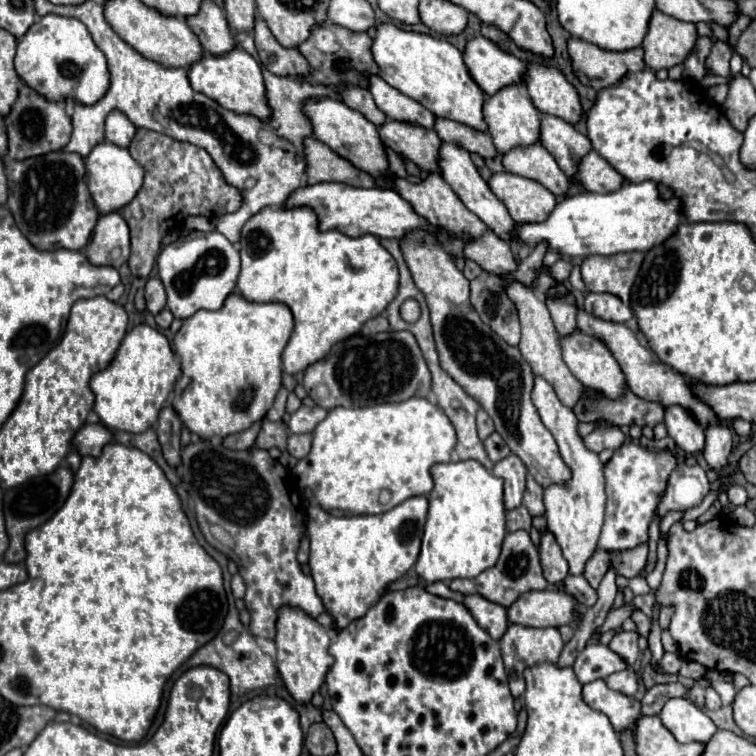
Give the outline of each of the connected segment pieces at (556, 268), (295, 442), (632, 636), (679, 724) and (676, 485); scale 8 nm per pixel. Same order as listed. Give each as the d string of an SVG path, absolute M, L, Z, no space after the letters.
M555 262L553 266L551 266L551 276L557 280L557 282L565 282L567 278L569 278L569 274L571 274L571 264L569 262Z
M291 434L287 442L287 452L295 458L305 458L311 450L311 434Z
M619 632L615 634L615 638L611 640L611 650L615 650L617 654L623 654L625 662L629 666L633 666L639 658L639 646L637 646L639 634L637 632Z
M671 698L659 718L677 742L709 742L717 732L715 722L687 698Z
M679 464L669 478L667 492L659 504L659 518L673 510L687 510L699 506L705 494L709 492L709 482L705 470L701 466L687 466Z

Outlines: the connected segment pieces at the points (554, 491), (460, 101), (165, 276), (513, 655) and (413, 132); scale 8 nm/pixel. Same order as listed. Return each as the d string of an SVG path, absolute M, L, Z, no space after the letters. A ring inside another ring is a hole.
M535 376L535 390L533 390L533 402L539 410L539 416L543 424L549 428L553 438L557 440L559 452L571 472L569 480L563 484L551 484L545 488L543 502L545 502L545 518L551 534L555 536L557 544L561 546L563 558L569 564L571 574L583 574L585 562L593 556L597 550L597 540L603 526L603 514L605 514L605 480L603 480L603 464L599 462L599 456L589 450L583 444L583 438L577 432L577 418L571 414L571 408L563 406L557 398L553 386L545 382L543 378Z
M383 22L375 30L377 34L371 44L371 54L375 64L379 66L381 78L389 86L417 100L435 116L455 118L457 122L467 122L467 126L475 126L475 130L487 130L481 112L485 94L471 80L463 64L463 56L453 44L433 38L429 34L401 30L391 22Z
M217 230L195 232L195 238L179 238L165 246L157 258L157 268L167 290L167 308L175 318L185 320L195 314L195 310L219 310L223 306L223 298L227 298L237 284L239 252Z
M509 624L507 632L499 640L499 648L503 654L505 662L505 672L509 676L509 686L511 694L517 698L525 692L525 682L523 682L523 670L527 666L539 664L539 662L557 662L561 650L563 650L563 640L557 628L527 628L519 624Z
M387 120L379 126L379 138L385 146L401 154L403 158L409 158L415 162L421 170L439 170L439 144L441 138L435 134L435 130L427 130L423 126L411 124L411 122L399 122L399 120Z

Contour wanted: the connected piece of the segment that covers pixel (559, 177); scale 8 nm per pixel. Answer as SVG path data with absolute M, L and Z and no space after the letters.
M541 144L515 146L503 154L501 162L507 172L539 182L559 198L569 190L569 178L559 170L555 158Z

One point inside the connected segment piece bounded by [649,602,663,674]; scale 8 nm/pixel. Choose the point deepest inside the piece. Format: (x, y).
(655, 637)

